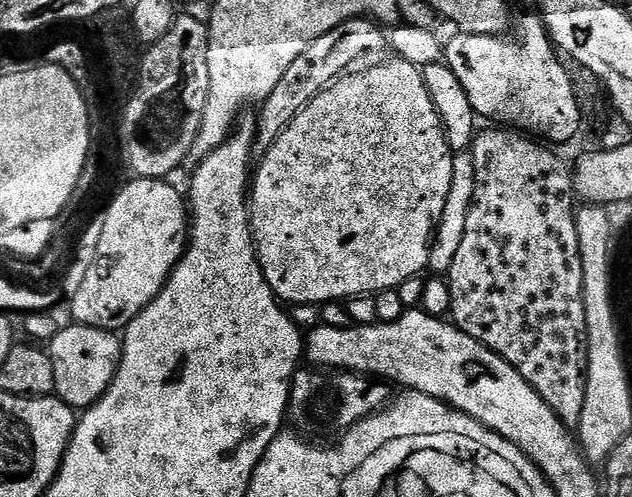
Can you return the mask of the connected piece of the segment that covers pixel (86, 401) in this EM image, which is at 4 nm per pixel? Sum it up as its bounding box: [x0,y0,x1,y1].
[50,324,121,408]

